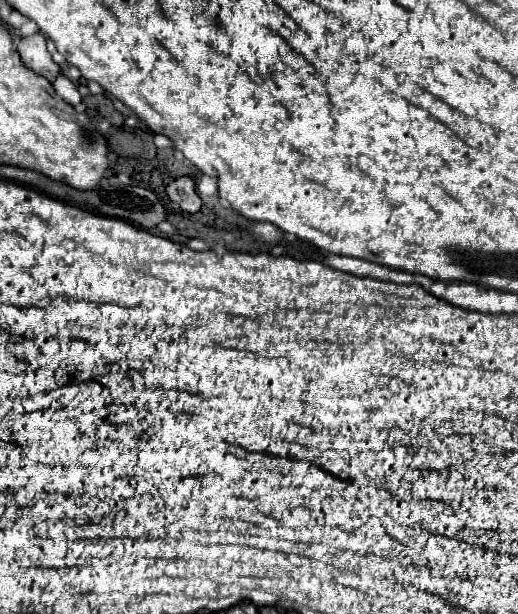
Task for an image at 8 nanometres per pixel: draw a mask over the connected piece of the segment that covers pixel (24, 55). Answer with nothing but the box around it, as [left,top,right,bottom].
[17,33,59,81]

